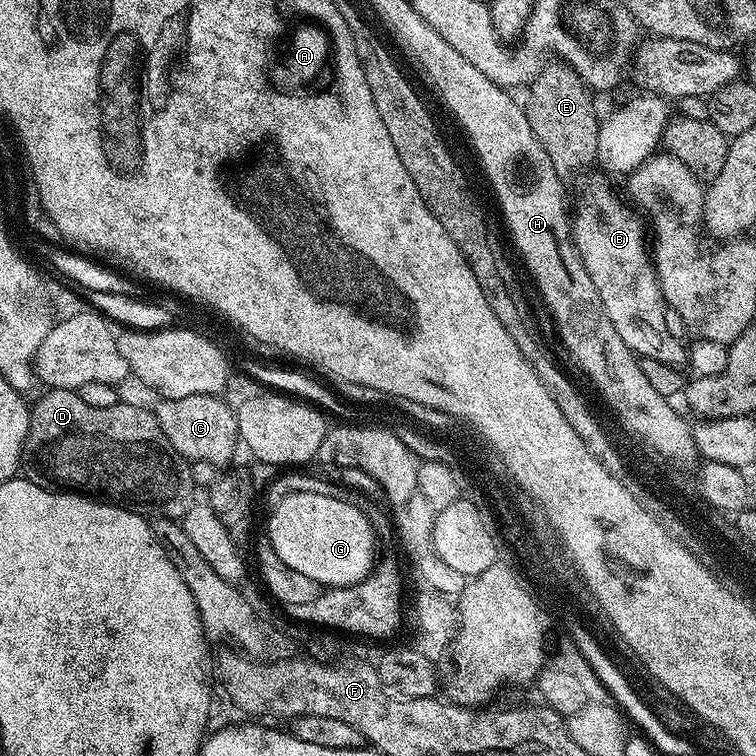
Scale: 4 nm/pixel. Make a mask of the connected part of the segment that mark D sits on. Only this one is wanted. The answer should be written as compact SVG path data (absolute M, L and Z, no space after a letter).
M53 388L45 393L36 405L31 405L28 433L20 446L22 472L27 479L36 484L47 482L60 490L95 494L109 504L119 504L121 508L152 512L177 522L182 520L194 503L192 495L196 492L192 485L192 472L188 469L191 467L189 461L179 456L170 446L151 407L139 408L136 404L124 402L105 408L89 406L82 402L79 391L70 388Z

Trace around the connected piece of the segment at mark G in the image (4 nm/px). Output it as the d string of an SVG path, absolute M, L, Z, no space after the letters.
M290 494L271 509L272 517L268 520L267 540L274 546L274 554L290 566L290 570L299 570L306 578L314 578L321 586L329 589L348 588L367 578L378 556L378 537L371 528L363 510L348 501L339 501L319 494Z

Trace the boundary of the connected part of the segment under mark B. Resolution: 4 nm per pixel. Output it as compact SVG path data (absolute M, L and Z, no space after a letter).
M600 180L586 185L576 204L574 200L574 215L570 220L572 242L583 257L586 270L604 300L610 322L614 322L618 334L622 334L622 342L626 342L628 349L640 358L654 358L658 362L680 366L683 360L685 363L689 359L690 352L687 347L680 345L679 338L672 336L668 329L669 313L660 289L660 279L656 276L649 241L644 241L646 224L643 219L640 221L636 217L637 209L632 208L627 208L616 197L610 185Z

